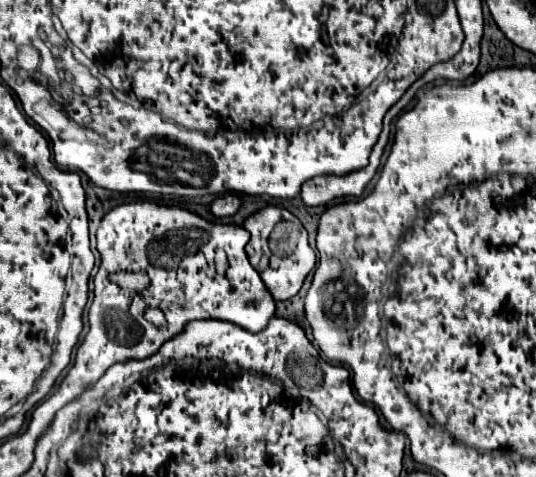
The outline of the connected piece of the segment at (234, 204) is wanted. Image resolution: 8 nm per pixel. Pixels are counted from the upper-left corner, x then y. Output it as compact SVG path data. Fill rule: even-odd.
M228 192L226 196L218 196L218 198L212 202L210 210L212 210L214 216L226 218L226 216L236 214L236 212L240 210L240 206L242 206L242 198L240 198L240 196L234 196L234 192Z

